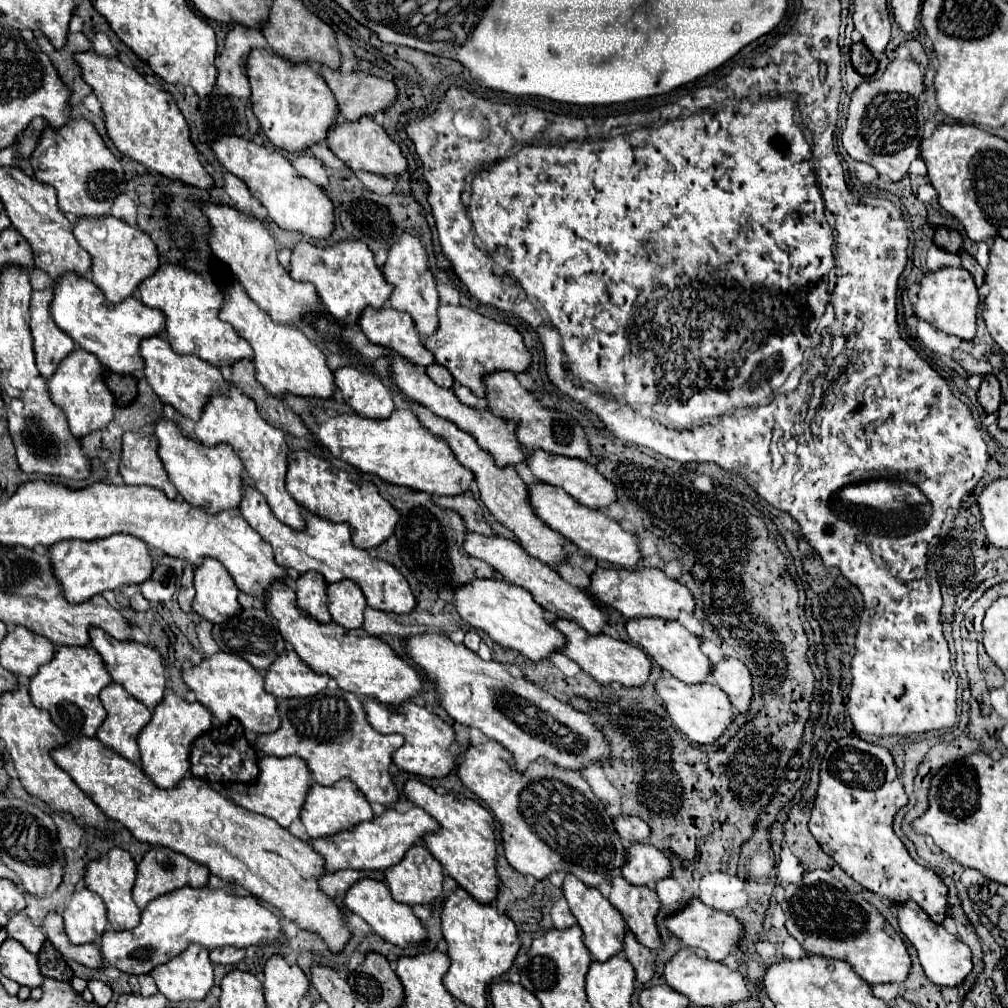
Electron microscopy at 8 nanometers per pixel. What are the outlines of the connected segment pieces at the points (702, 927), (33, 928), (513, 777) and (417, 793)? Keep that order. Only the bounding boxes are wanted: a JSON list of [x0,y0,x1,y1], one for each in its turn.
[[666,897,744,961],[6,913,46,955],[458,741,626,887],[404,779,500,905]]

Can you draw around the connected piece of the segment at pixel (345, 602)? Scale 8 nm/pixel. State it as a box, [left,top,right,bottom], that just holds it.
[328,581,366,629]

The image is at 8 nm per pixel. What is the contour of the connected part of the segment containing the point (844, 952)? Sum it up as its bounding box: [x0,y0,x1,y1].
[780,869,912,985]

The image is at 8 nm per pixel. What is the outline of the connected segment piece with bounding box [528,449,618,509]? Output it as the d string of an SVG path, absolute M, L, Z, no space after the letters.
M534 449L532 455L528 457L528 467L532 469L534 477L538 477L540 481L554 485L554 487L562 487L568 495L576 497L582 505L590 507L590 509L606 509L608 505L612 505L618 495L616 495L616 485L612 485L612 481L608 481L604 475L600 475L594 465L588 465L586 461L580 459L570 459L570 457L562 457L562 455L554 455L548 451L538 451Z

